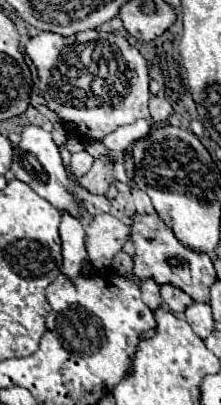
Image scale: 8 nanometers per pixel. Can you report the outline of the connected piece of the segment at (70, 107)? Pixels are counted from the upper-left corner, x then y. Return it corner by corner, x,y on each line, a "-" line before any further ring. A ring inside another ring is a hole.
97,30
83,32
83,36
79,36
79,44
85,44
81,50
83,68
75,78
75,72
69,70
71,64
65,62
65,68
61,68
63,50
67,50
67,40
63,36
41,32
29,40
25,52
39,72
39,88
41,96
47,100
47,106
57,112
63,122
75,124
81,136
93,140
103,140
119,126
133,124
139,118
149,118
149,68
139,50
119,34
-
89,76
93,76
93,80
89,80
-
65,80
69,86
63,86

